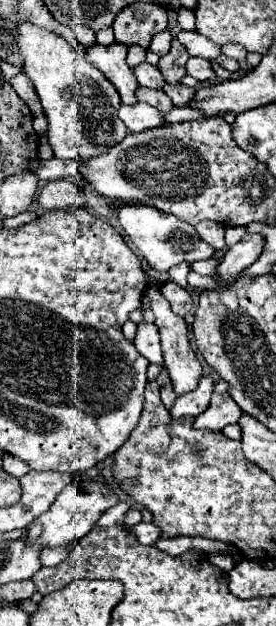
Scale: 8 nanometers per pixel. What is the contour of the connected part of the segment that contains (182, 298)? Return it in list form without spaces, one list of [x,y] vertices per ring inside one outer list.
[[[167,281],[167,283],[161,287],[161,293],[163,293],[163,297],[169,301],[171,311],[175,311],[175,315],[185,317],[185,315],[191,311],[191,307],[193,307],[193,297],[191,297],[191,293],[185,291],[183,287],[175,285],[173,281]]]

